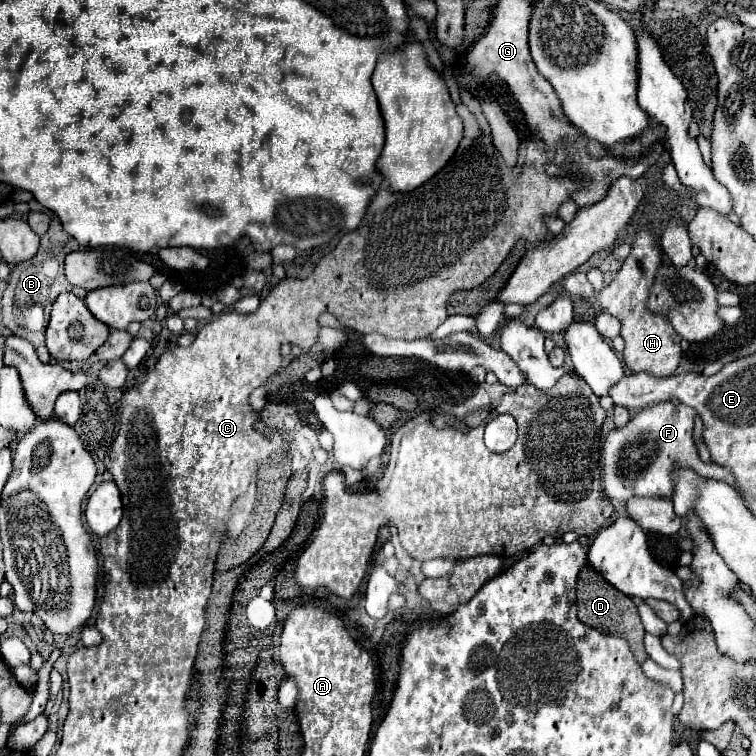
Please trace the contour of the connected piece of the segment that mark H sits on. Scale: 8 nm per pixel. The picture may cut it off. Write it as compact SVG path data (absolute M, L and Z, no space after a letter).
M639 231L633 243L631 255L625 259L621 271L611 281L609 287L601 289L597 301L603 311L617 317L621 325L621 337L625 341L623 363L631 373L649 373L653 377L669 377L675 373L681 361L681 337L673 331L669 321L663 315L649 313L645 309L645 299L653 285L657 267L661 265L661 255L657 249L657 241L651 231Z

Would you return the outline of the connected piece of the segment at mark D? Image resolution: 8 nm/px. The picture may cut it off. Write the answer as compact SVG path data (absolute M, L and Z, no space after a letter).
M591 567L583 569L581 579L577 583L577 607L579 607L579 619L585 625L595 627L601 633L619 635L619 637L627 639L635 659L639 663L643 663L647 659L647 653L645 653L645 647L643 647L643 633L645 633L645 629L643 629L643 623L641 623L641 617L637 613L635 603L627 595L619 593L613 585L609 585L603 579L599 579L597 573Z

